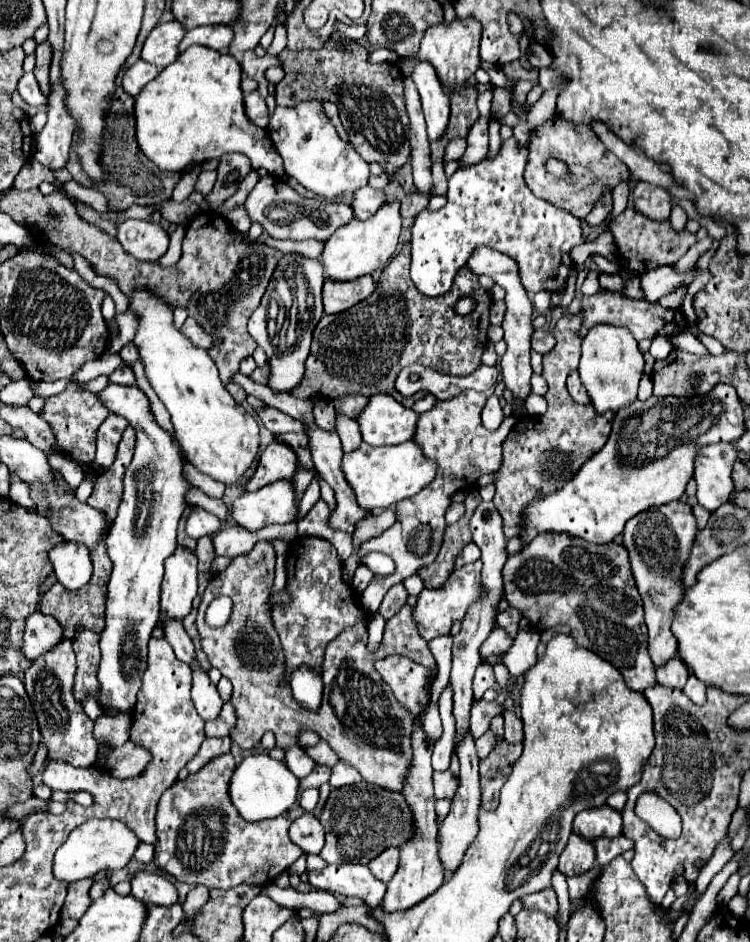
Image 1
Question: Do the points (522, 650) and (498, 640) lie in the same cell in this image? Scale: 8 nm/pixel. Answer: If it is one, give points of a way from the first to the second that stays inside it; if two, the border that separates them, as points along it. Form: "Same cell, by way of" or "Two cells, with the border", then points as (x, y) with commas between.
Two cells, with the border (503, 655), (506, 655), (508, 653), (508, 650), (513, 646), (513, 639)

